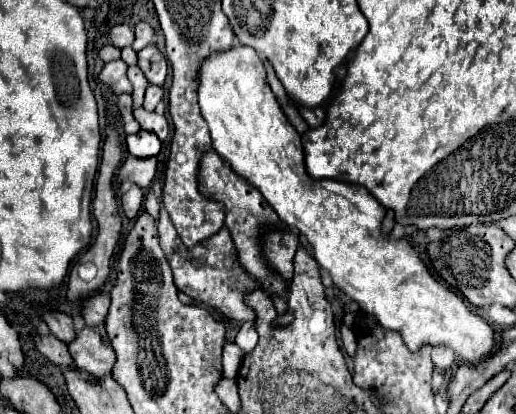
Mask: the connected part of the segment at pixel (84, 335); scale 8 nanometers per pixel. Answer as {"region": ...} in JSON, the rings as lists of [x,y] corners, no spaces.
{"region":[[[84,327],[76,331],[74,341],[68,343],[68,351],[72,353],[74,365],[78,369],[90,371],[94,377],[110,375],[116,355],[110,351],[108,335],[104,333],[104,327]]]}

